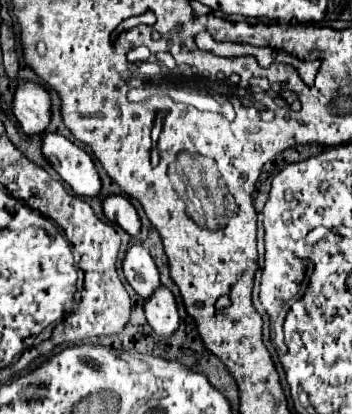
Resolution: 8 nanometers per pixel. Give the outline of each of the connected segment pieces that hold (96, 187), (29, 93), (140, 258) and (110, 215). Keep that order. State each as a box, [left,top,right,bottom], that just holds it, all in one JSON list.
[[42,132,100,198],[12,82,52,136],[122,244,160,300],[102,194,140,238]]

